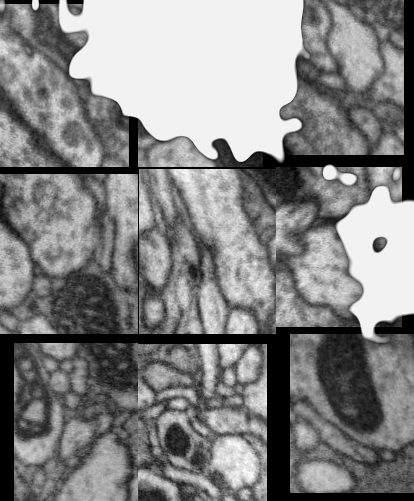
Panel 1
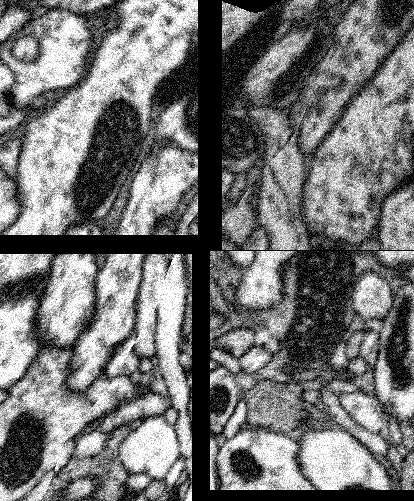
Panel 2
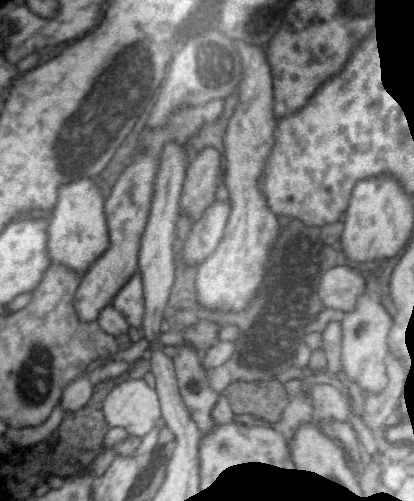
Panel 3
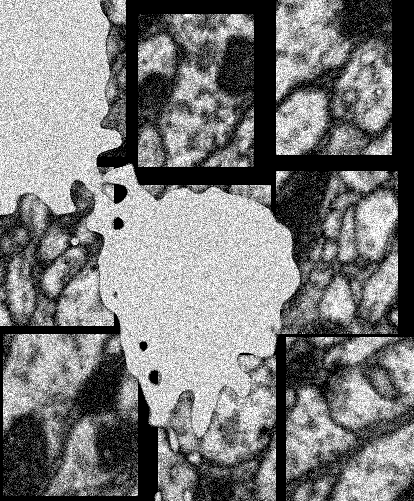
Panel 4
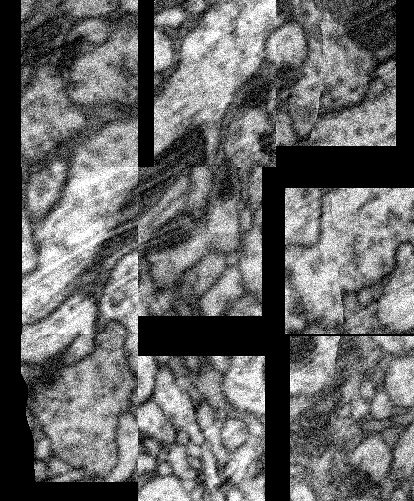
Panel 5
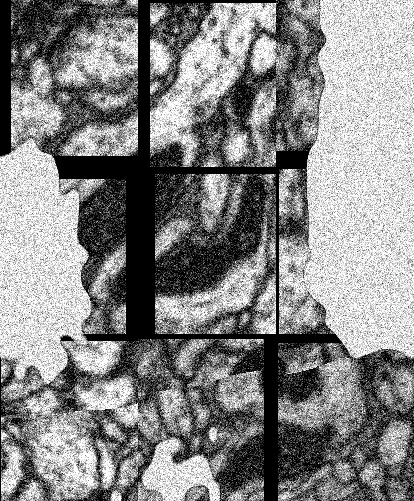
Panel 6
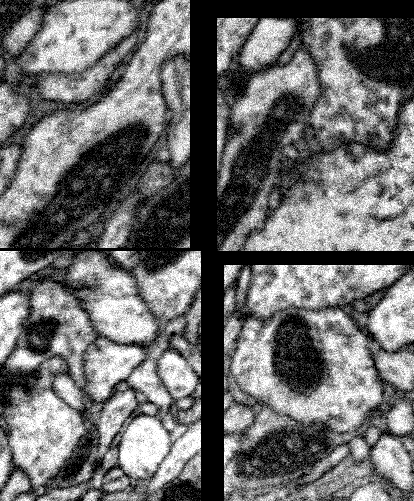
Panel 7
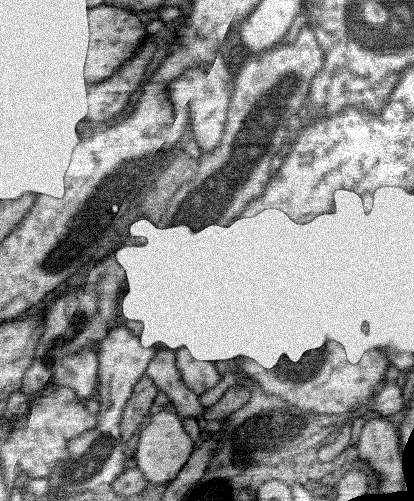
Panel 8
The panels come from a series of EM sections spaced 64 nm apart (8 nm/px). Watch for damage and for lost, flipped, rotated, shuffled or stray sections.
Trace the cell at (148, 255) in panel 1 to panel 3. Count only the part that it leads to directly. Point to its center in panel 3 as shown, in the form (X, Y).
(208, 233)

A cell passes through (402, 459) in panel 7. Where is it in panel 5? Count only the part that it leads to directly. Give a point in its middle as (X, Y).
(381, 407)

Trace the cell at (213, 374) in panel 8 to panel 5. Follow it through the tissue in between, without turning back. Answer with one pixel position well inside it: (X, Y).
(178, 405)

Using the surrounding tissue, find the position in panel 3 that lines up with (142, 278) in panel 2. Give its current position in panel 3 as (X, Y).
(151, 211)

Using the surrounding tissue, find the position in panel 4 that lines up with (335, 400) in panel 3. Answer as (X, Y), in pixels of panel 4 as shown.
(344, 285)

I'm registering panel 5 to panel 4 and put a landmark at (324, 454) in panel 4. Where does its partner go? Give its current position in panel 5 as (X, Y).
(57, 134)

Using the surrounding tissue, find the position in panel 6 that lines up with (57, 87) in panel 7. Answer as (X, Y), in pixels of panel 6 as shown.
(91, 100)

